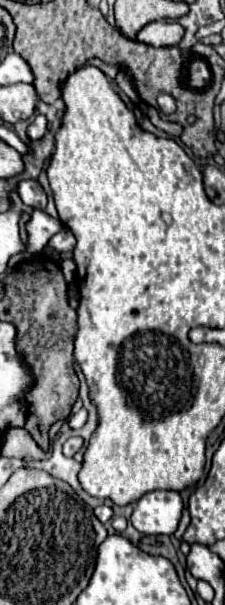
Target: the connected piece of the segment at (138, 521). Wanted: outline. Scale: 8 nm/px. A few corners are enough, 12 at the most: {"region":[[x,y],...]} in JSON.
{"region":[[149,491],[131,513],[145,535],[173,535],[179,491]]}

